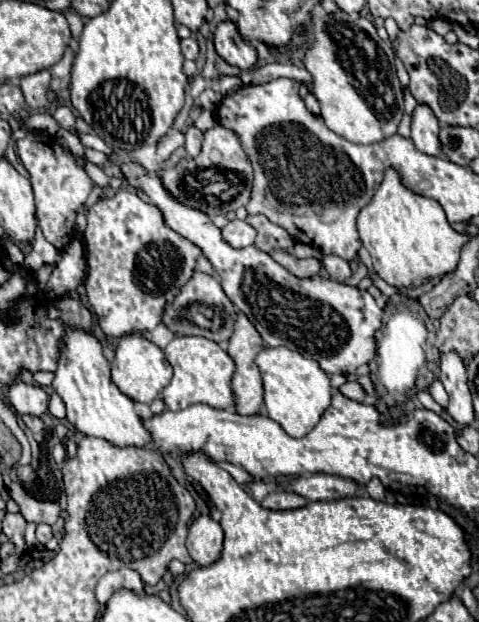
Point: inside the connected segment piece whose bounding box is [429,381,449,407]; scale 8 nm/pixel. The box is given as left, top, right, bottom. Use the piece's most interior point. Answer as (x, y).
(437, 391)

